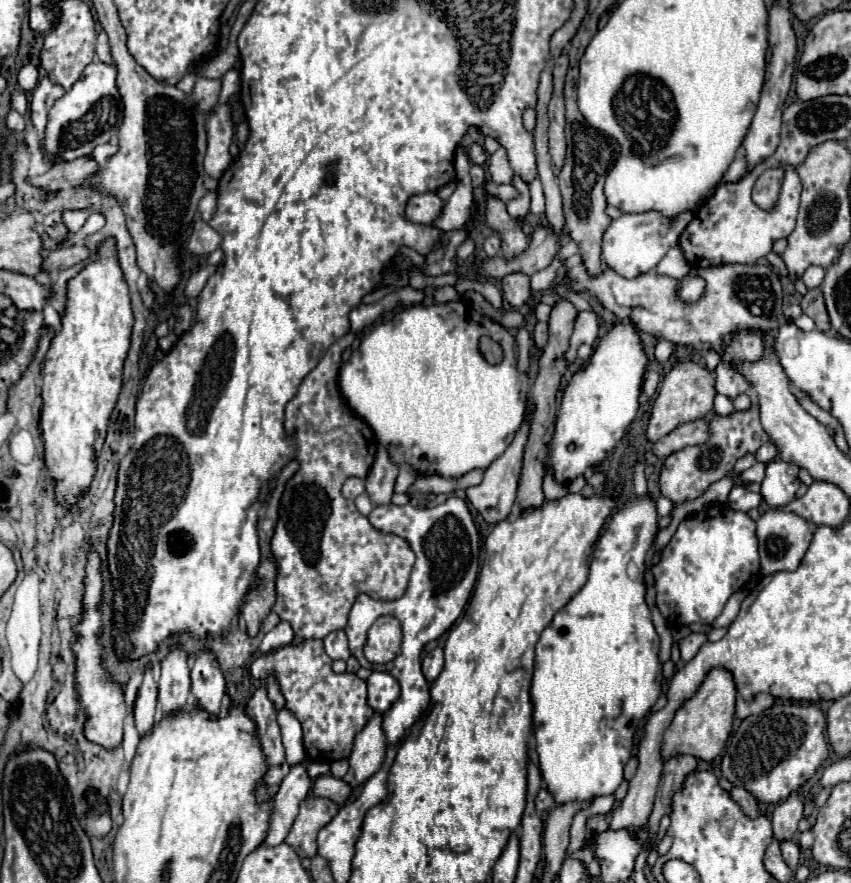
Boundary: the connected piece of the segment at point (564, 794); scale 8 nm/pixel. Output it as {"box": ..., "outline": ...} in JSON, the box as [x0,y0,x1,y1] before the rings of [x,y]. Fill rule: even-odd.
{"box":[530,494,662,804],"outline":[[[650,494],[618,508],[594,546],[586,584],[556,612],[552,624],[542,632],[536,644],[536,666],[530,690],[534,702],[536,752],[542,778],[558,804],[568,800],[592,800],[616,792],[624,780],[624,766],[630,758],[632,738],[640,718],[644,718],[662,692],[662,666],[658,660],[660,638],[654,630],[650,608],[644,602],[646,586],[628,576],[630,562],[634,562],[640,572],[644,570],[646,550],[650,550],[656,532],[658,512]]]}

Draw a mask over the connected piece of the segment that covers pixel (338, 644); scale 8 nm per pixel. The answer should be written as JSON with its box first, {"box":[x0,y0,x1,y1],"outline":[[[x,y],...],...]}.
{"box":[324,630,350,660],"outline":[[[344,630],[330,632],[330,634],[324,638],[324,648],[326,648],[326,654],[328,654],[332,660],[348,660],[348,658],[350,658],[348,640],[346,640]]]}

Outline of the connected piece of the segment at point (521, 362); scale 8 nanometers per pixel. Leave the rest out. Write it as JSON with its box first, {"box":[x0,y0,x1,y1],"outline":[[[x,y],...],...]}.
{"box":[516,327,533,373],"outline":[[[525,327],[518,330],[516,344],[518,346],[518,370],[527,373],[529,369],[529,351],[533,341],[531,340],[531,334]]]}

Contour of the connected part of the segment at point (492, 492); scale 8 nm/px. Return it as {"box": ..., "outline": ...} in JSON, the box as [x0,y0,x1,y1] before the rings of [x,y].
{"box":[465,420,528,524],"outline":[[[524,420],[520,432],[516,434],[516,438],[512,440],[512,444],[506,448],[506,452],[502,456],[498,456],[484,474],[482,484],[472,486],[465,491],[467,500],[470,501],[472,506],[482,514],[482,518],[488,524],[498,524],[502,520],[506,520],[512,512],[512,504],[516,498],[516,486],[518,486],[518,478],[520,478],[520,466],[522,466],[522,452],[524,452],[524,444],[528,438],[528,422]]]}

